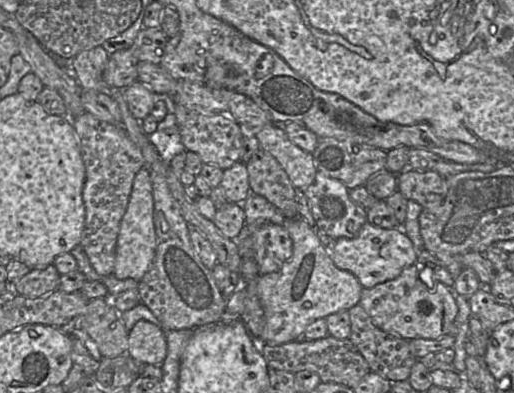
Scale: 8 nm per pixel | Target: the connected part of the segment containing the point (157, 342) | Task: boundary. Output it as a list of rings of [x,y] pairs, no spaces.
[[[139,320],[128,333],[127,354],[145,365],[161,366],[167,355],[163,328]]]

